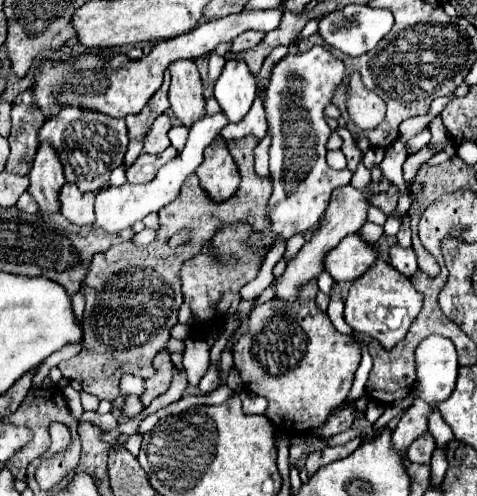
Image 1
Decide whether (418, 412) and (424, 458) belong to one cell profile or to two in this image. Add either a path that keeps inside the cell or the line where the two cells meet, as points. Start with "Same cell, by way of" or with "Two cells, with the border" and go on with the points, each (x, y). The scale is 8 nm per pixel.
Two cells, with the border (404, 453), (418, 436), (428, 431)

